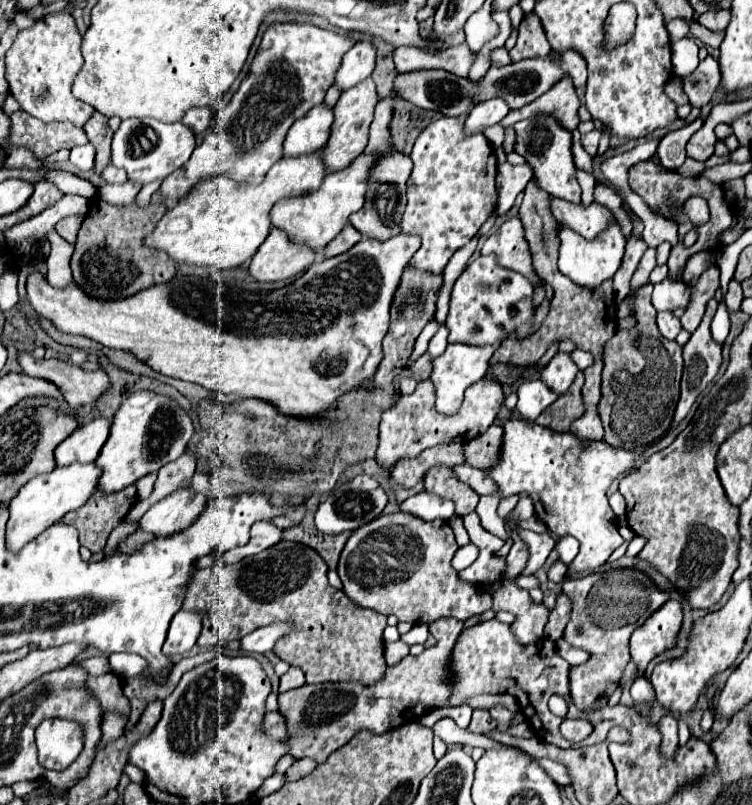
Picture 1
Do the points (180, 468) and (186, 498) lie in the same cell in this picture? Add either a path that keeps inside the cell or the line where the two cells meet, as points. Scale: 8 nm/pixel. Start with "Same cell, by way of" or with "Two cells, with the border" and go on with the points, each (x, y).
Two cells, with the border (138, 522), (157, 501), (167, 497), (173, 491), (178, 491), (181, 487)

